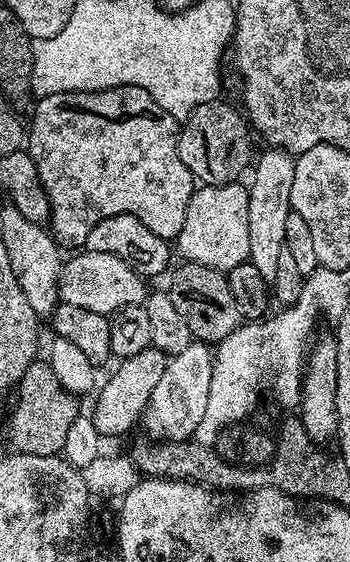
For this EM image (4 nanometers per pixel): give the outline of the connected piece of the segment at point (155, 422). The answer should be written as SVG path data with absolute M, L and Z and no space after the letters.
M197 340L191 341L184 352L173 355L164 368L164 376L160 376L156 388L152 388L152 396L148 400L146 409L140 419L141 425L146 425L146 430L151 439L165 440L167 442L185 442L193 439L200 419L204 417L204 408L208 408L208 384L212 384L212 368L214 355L209 345Z

